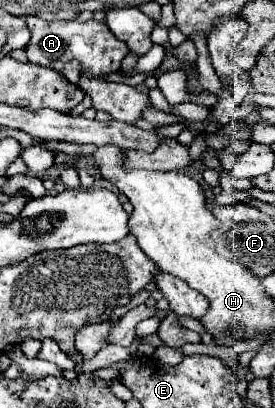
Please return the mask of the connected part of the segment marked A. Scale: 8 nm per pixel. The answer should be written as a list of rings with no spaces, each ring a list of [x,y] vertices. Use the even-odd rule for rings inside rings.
[[[27,17],[27,27],[31,31],[31,39],[25,47],[29,63],[49,67],[55,71],[63,71],[67,61],[79,59],[87,75],[101,77],[101,75],[117,73],[121,69],[121,61],[129,53],[129,47],[121,39],[115,39],[115,35],[109,31],[105,23],[99,23],[93,19],[87,23],[77,23],[77,21],[51,21],[49,23],[39,17]]]

